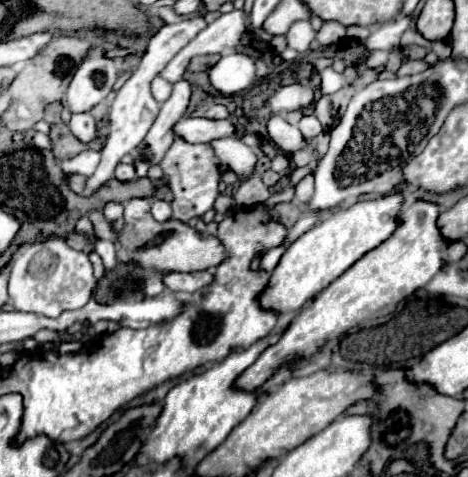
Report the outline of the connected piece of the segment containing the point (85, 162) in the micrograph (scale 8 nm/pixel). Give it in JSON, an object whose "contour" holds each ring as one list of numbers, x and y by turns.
{"contour":[[83,151,79,153,77,157,73,159,67,159,67,161,61,161,61,167,67,175,73,175,73,173,81,173,85,177,93,175,97,165,99,165,99,159,101,159,101,151]]}

